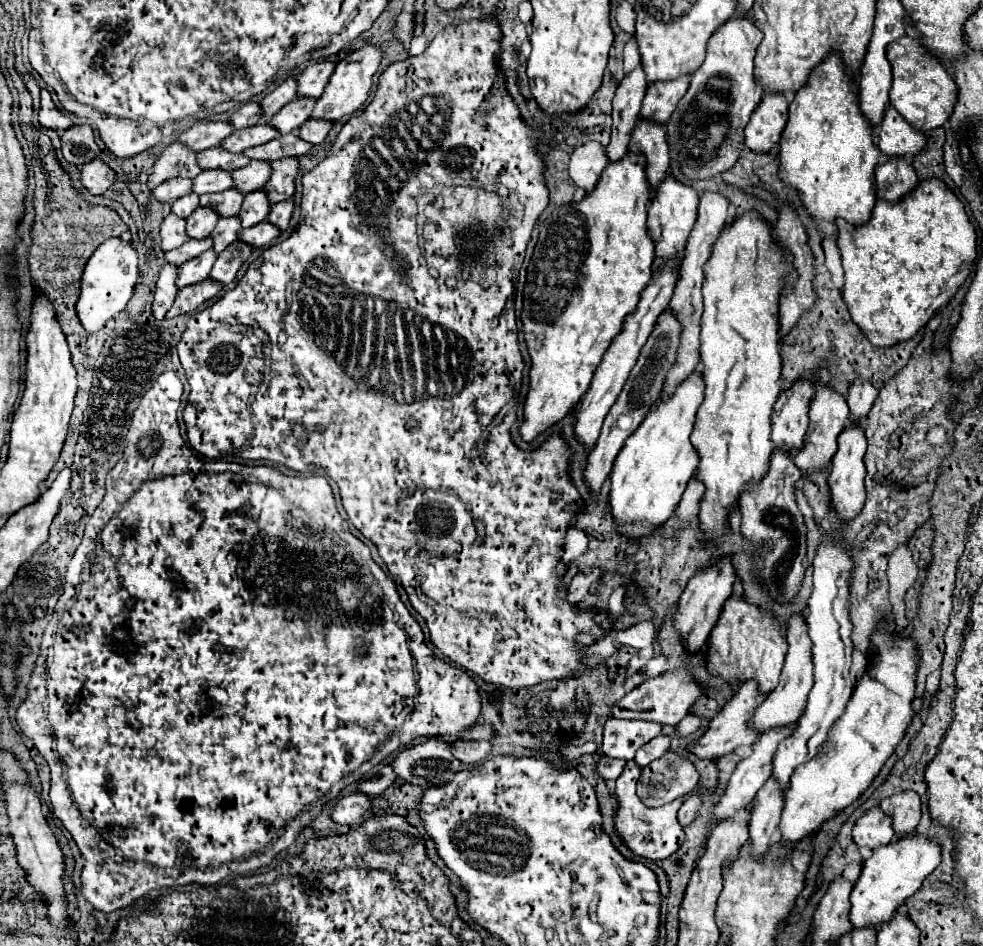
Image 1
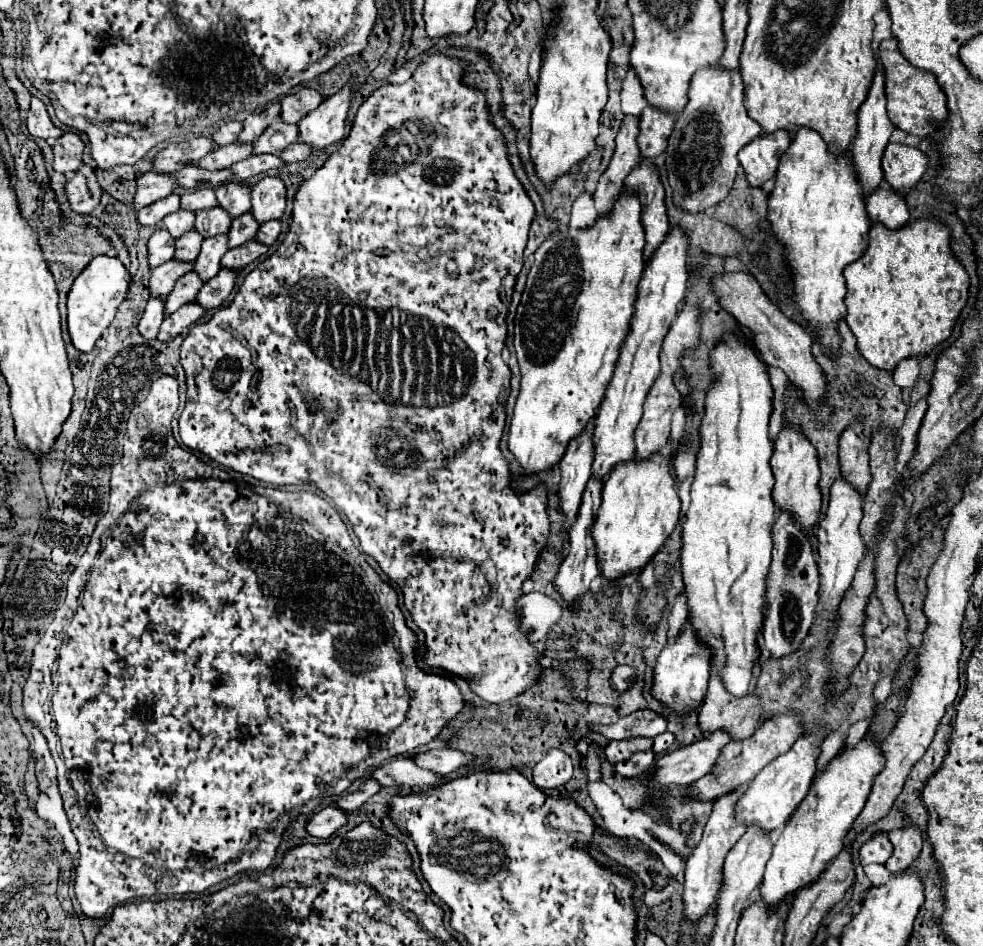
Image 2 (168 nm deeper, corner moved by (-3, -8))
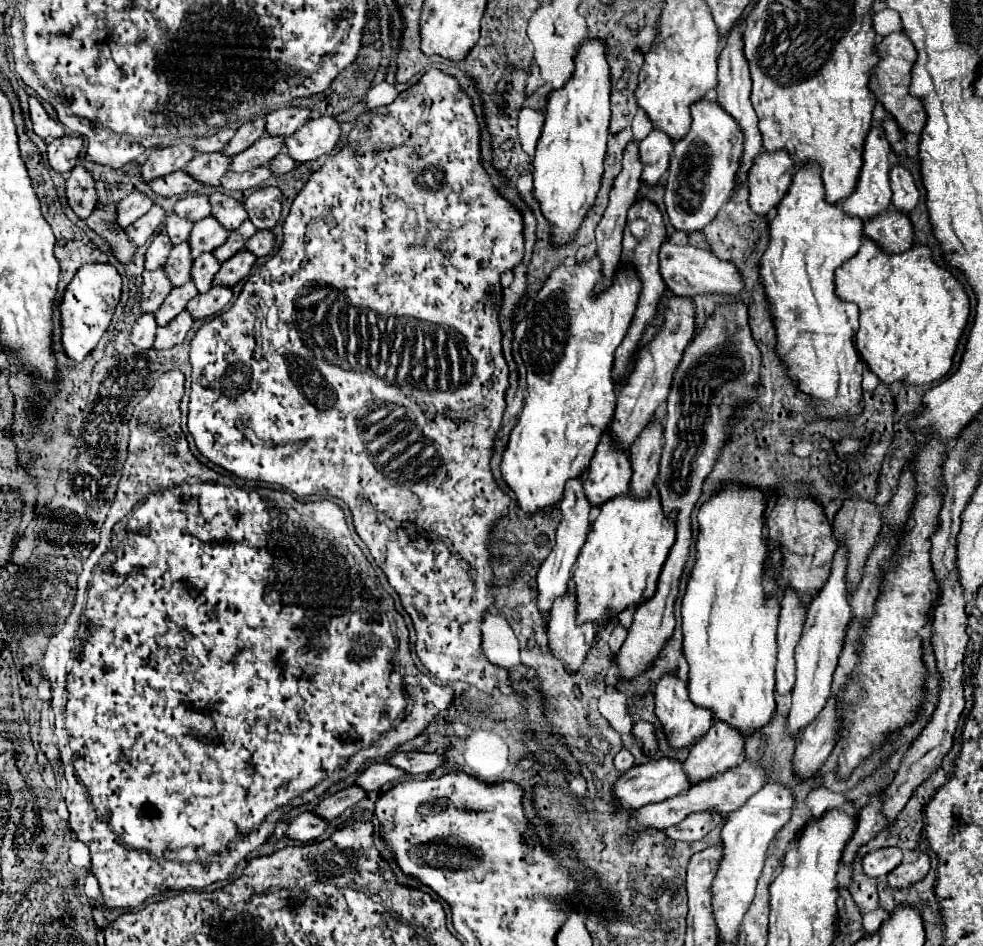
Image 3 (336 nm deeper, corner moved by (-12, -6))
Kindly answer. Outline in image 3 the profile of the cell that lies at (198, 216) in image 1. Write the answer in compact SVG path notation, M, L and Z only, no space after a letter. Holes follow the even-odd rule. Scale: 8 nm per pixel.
M180 243L176 247L170 249L170 255L164 263L164 273L168 275L172 287L180 287L184 283L188 283L188 275L192 269L192 257L190 257L190 247L188 243Z

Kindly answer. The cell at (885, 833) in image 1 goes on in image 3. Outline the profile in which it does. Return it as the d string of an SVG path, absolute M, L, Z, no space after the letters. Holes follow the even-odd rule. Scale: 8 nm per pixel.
M886 847L874 853L868 853L862 861L864 875L878 879L882 875L888 875L894 867L898 867L902 861L902 851L898 847Z

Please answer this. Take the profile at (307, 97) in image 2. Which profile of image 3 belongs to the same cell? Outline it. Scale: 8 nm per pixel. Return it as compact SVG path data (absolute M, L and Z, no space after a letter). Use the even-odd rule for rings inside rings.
M276 109L266 115L266 131L272 137L288 137L310 117L310 109Z

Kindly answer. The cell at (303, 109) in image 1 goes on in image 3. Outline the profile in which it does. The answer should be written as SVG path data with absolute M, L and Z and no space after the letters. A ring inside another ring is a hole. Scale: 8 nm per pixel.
M264 135L252 147L248 147L246 151L232 157L230 171L244 173L244 171L268 165L274 159L274 155L278 155L282 149L284 149L282 139L272 139L270 135Z

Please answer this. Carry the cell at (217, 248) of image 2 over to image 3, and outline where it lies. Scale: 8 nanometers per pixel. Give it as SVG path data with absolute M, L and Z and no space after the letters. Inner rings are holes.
M208 253L208 255L200 255L194 265L192 265L192 281L198 289L198 293L204 293L212 287L212 275L216 275L216 271L220 269L218 259Z

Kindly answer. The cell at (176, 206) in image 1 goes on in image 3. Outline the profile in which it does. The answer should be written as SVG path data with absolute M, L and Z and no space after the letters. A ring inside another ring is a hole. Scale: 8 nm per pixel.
M168 215L164 221L164 229L166 229L166 235L170 237L172 245L176 245L176 243L184 243L188 239L188 231L192 229L192 223L184 223L184 219L180 219L178 215Z

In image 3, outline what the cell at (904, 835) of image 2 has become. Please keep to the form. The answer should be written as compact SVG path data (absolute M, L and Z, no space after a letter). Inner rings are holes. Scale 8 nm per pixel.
M918 853L918 861L914 863L900 863L892 873L888 873L888 885L892 889L904 889L910 887L926 877L930 869L930 859L922 853Z

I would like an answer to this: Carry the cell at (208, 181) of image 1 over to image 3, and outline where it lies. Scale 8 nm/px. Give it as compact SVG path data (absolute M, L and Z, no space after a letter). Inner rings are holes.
M186 195L174 205L174 213L182 219L188 219L192 223L204 219L210 215L208 207L208 197L206 195Z

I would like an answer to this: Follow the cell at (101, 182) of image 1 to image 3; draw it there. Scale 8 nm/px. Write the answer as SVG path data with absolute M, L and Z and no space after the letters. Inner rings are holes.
M80 163L70 171L70 175L66 179L66 199L68 199L68 205L72 207L72 211L80 219L86 219L90 215L90 211L94 211L94 207L96 207L94 179L90 177L88 171L84 171L84 167Z

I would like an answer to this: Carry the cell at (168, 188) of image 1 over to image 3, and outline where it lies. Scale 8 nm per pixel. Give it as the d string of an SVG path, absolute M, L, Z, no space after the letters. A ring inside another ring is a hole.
M154 205L146 215L142 215L136 223L132 223L128 229L126 229L126 235L128 235L128 241L132 241L136 247L142 247L150 237L152 233L156 231L156 227L166 219L166 213L162 207Z

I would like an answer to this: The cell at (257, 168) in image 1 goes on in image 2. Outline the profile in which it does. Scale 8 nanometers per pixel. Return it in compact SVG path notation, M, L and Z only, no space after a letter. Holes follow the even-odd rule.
M225 183L215 189L219 205L227 209L233 217L247 213L251 209L251 185L247 183Z

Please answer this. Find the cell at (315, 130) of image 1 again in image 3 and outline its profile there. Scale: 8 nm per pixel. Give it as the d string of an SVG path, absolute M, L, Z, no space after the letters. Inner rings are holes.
M278 153L278 155L268 163L268 167L272 169L274 175L284 175L284 173L292 171L296 165L298 165L298 163L296 163L294 159L288 159L288 155L284 155L284 153Z

